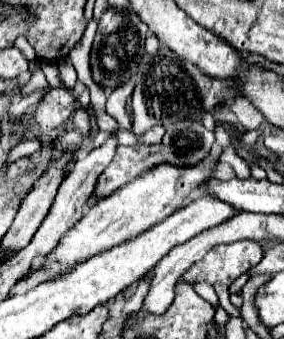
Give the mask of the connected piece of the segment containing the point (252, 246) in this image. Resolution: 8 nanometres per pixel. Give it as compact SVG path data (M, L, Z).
M238 241L238 243L228 243L228 245L218 245L214 249L208 251L208 255L204 255L204 259L196 261L184 275L182 279L188 283L196 283L196 281L208 281L210 285L214 285L218 297L220 297L220 305L222 309L226 309L226 313L230 317L240 317L238 307L234 307L228 299L228 287L234 279L238 279L242 273L246 273L250 267L254 267L264 255L264 249L260 243L256 241Z

